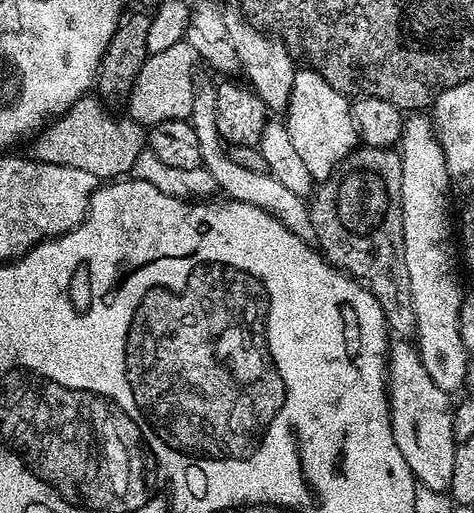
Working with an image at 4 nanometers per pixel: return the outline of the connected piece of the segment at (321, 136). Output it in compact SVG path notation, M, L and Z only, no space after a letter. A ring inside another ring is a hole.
M298 71L287 115L292 145L295 146L296 153L303 158L304 165L310 170L314 181L329 179L338 166L358 147L359 133L357 125L353 123L350 97L344 92L337 92L318 72Z

